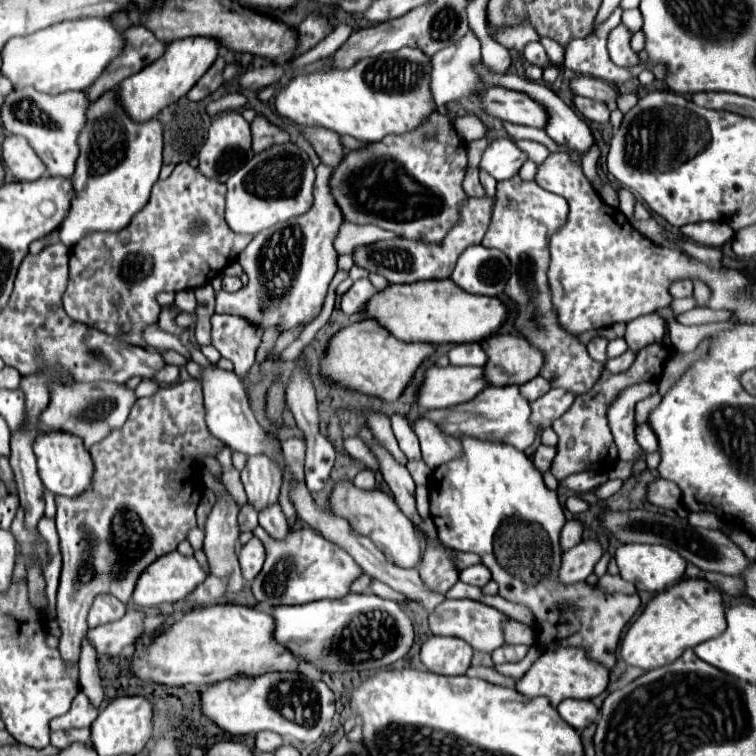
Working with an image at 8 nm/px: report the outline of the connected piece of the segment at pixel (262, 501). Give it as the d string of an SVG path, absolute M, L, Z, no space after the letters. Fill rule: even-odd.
M246 456L246 466L240 476L248 494L248 502L252 502L256 510L278 502L282 484L282 472L278 464L270 464L266 456Z

